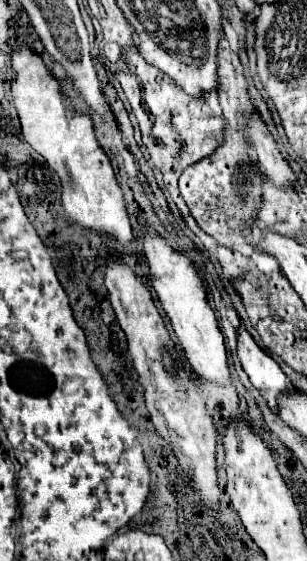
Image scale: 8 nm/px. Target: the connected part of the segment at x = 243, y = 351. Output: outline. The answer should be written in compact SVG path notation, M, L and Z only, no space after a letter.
M243 324L237 328L237 358L241 360L241 366L253 386L261 390L271 410L277 412L277 394L279 390L289 388L291 382L279 364L255 344L253 336L245 330Z

